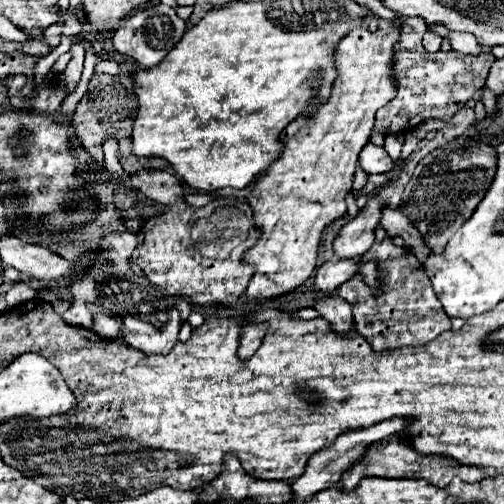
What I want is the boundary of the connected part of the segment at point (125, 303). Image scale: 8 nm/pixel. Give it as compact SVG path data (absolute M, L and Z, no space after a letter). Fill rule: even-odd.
M111 232L101 240L101 256L93 260L87 276L69 282L73 298L81 302L93 302L109 308L113 314L123 316L121 336L123 340L145 354L169 354L177 344L177 332L181 318L175 308L175 298L165 290L159 290L145 274L137 274L129 268L129 258L137 246L137 232Z

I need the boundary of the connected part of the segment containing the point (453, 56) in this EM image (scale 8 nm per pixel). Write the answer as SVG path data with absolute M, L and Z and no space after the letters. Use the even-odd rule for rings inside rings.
M405 18L401 22L401 38L395 46L395 76L397 76L397 96L377 112L375 130L383 136L411 130L419 122L435 118L441 122L449 122L475 92L483 88L487 72L491 68L493 58L489 52L481 56L465 56L461 52L435 52L429 54L421 46L421 34L425 34L427 24L421 18Z

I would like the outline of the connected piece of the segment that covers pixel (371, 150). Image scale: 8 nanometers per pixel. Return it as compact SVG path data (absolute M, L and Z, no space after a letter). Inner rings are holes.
M369 142L359 154L359 166L367 174L385 174L385 172L393 170L393 160L385 152L383 146L375 146Z

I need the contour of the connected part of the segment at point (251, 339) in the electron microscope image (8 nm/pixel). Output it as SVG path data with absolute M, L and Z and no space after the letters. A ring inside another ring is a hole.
M247 326L241 334L241 346L239 346L239 358L249 358L261 344L261 338L265 336L265 326Z

